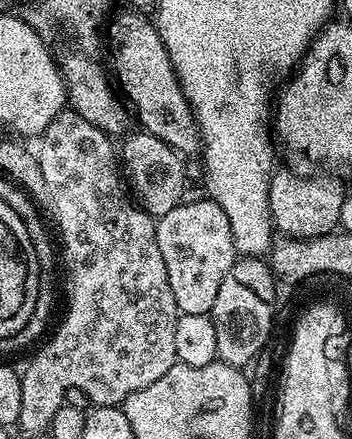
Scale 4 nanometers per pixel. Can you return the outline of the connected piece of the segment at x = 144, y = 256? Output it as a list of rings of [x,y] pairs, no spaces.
[[[63,109],[51,121],[51,125],[47,125],[47,129],[39,137],[39,143],[41,148],[36,148],[35,154],[39,161],[39,169],[43,169],[45,199],[47,204],[49,203],[49,211],[53,214],[58,229],[61,230],[61,243],[65,246],[63,267],[69,270],[69,312],[66,313],[65,320],[58,325],[57,332],[53,336],[50,334],[44,340],[45,347],[36,348],[37,356],[29,364],[24,365],[23,374],[33,375],[33,379],[42,379],[42,377],[65,379],[65,383],[71,383],[71,389],[79,389],[83,392],[90,404],[98,407],[115,407],[124,404],[125,399],[131,397],[131,393],[139,389],[147,389],[147,385],[159,381],[159,377],[163,377],[163,373],[167,373],[167,369],[171,369],[171,365],[177,362],[175,321],[179,312],[175,305],[175,293],[171,293],[171,281],[167,281],[167,265],[163,265],[163,253],[159,253],[157,225],[154,216],[138,207],[130,198],[130,193],[123,182],[122,172],[119,170],[119,155],[115,150],[114,140],[95,125],[91,125],[91,121],[83,121],[83,117],[79,117],[79,113],[71,109]]]

